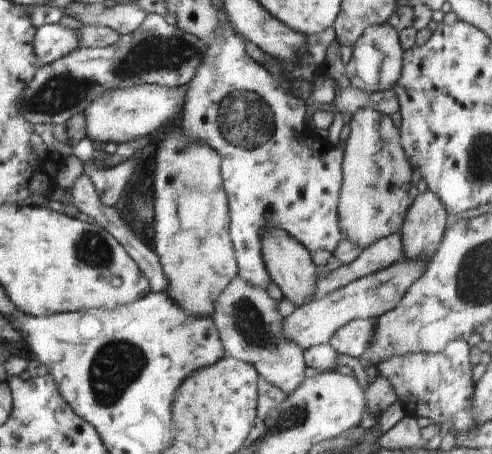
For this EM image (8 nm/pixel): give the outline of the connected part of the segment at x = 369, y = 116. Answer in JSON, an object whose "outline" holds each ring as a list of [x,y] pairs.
{"outline":[[[362,107],[353,112],[351,117],[342,164],[344,182],[338,201],[338,216],[343,238],[356,243],[362,249],[381,238],[401,233],[406,213],[412,204],[408,191],[412,186],[410,182],[414,168],[403,151],[399,128],[392,123],[391,115],[382,114],[370,107]]]}

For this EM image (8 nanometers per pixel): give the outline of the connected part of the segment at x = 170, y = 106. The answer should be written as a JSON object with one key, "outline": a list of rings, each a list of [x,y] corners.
{"outline":[[[142,83],[140,86],[107,90],[82,112],[85,118],[85,136],[92,142],[114,142],[117,145],[146,138],[152,132],[160,130],[166,122],[172,122],[172,119],[182,115],[186,89],[187,86],[168,88]]]}

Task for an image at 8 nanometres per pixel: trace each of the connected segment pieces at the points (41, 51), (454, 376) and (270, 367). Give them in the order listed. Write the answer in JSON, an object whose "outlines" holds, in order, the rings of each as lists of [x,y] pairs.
{"outlines":[[[[68,20],[36,28],[32,46],[39,66],[44,66],[65,57],[78,47],[76,24]]],[[[456,339],[447,342],[442,352],[418,351],[404,356],[392,356],[384,362],[376,363],[378,374],[386,377],[395,390],[397,400],[403,404],[406,415],[417,419],[426,417],[433,420],[434,425],[452,420],[454,434],[465,433],[476,426],[471,406],[475,383],[472,381],[468,341]]],[[[239,274],[230,279],[226,288],[214,303],[211,319],[219,332],[226,355],[246,360],[260,377],[283,390],[287,396],[304,380],[303,350],[282,332],[284,318],[277,309],[278,302],[272,299],[265,288],[248,284]]]]}

